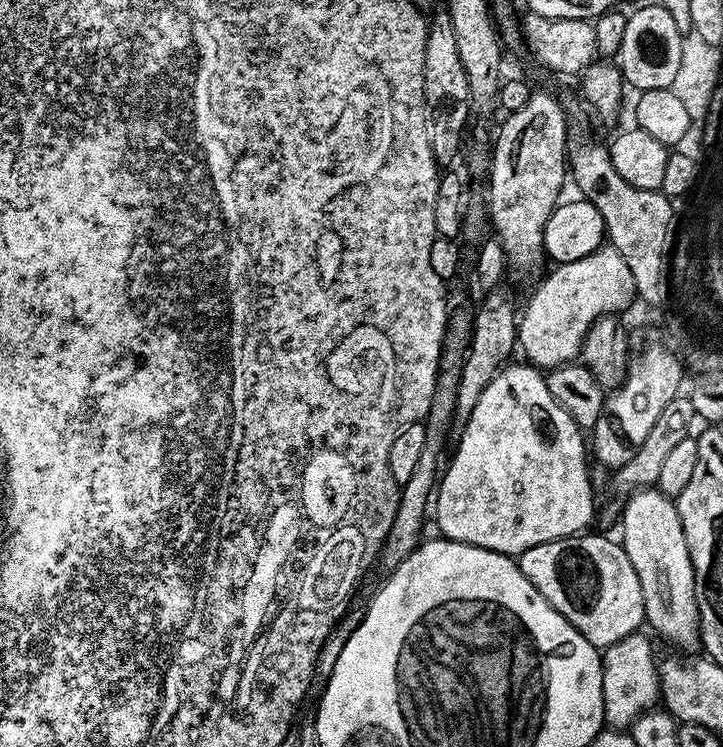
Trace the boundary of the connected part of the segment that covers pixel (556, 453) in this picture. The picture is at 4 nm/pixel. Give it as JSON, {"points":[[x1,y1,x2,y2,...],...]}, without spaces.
{"points":[[512,362,501,368,500,373,490,382,490,386,486,386,486,390,482,390,482,398,478,398,478,404,474,406,470,418,462,426,461,432,464,433,460,436,460,445,457,446,452,461,449,464,447,461,442,472,442,479,438,484,438,491,434,496,434,516,436,512,436,524,440,527,439,535,443,539,478,546,486,550,494,550,502,553,503,556,513,558,519,557,521,552,530,550,530,546,538,546,542,542,561,540,567,536,583,533,587,529,584,527,592,520,592,495,594,495,590,475,590,456,586,451,585,433,574,422,574,418,570,418,570,414,566,414,564,407,552,397,541,369,527,362,516,363]]}

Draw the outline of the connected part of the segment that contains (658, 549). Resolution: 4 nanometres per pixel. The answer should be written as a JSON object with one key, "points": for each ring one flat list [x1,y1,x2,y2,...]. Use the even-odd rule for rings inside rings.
{"points":[[645,486,627,497,622,508,623,520,622,543,634,566,634,574,638,574,638,582,642,582,644,619,647,627,652,627,662,639,669,640,680,648,697,647,700,644,700,611,696,601,694,566,690,558,690,550,686,546,686,534,682,530,675,499,671,496,663,496,659,488,655,486]]}

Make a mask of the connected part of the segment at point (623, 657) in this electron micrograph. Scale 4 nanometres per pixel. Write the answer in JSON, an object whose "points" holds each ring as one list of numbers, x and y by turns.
{"points":[[643,631,632,632,622,642,614,642,603,649,604,673,602,674,602,698,604,722,612,730,631,729,632,723,643,712,653,711,661,699,658,656,652,653,652,644]]}

